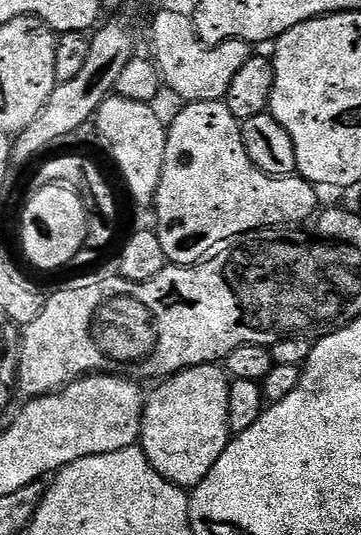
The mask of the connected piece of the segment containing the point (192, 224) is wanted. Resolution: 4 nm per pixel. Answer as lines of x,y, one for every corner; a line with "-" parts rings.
225,100
192,101
181,108
166,130
164,171
160,175
160,187
153,203
153,208
158,209
156,232
160,247
164,247
164,255
170,265
196,265
209,258
212,251
253,233
255,229
297,227
319,212
319,190
310,182
297,175
270,177
254,166
252,159
248,159
242,126
232,111
228,111

